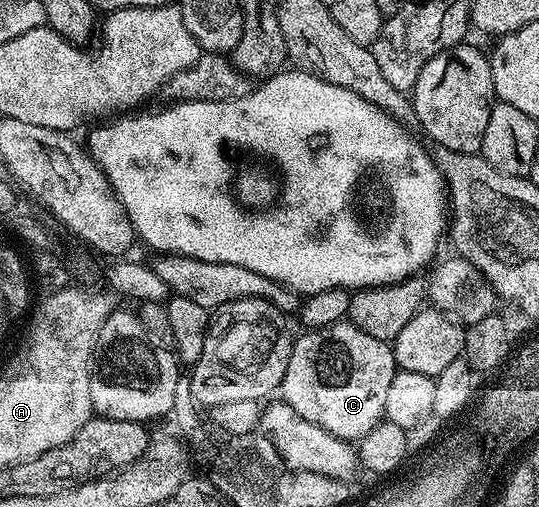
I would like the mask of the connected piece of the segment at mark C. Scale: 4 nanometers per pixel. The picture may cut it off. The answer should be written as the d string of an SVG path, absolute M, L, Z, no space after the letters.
M336 323L302 335L304 337L296 336L291 346L289 367L285 367L281 386L282 400L293 407L301 419L317 423L317 427L343 441L358 442L359 438L373 431L373 427L384 420L385 398L389 392L389 383L393 383L393 375L397 371L394 348L381 339L373 339L373 335L365 335L365 331L350 323Z

